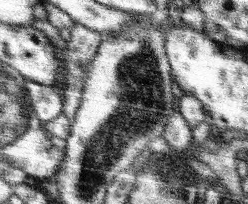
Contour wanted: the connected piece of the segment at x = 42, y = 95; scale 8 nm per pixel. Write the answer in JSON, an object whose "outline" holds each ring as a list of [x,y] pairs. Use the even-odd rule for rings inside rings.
{"outline":[[[25,79],[25,83],[31,111],[37,115],[43,125],[62,113],[63,99],[60,98],[56,88],[40,85],[29,79]]]}

